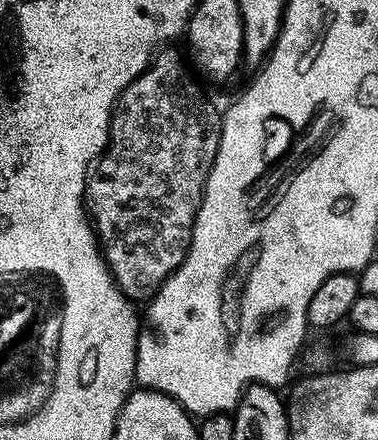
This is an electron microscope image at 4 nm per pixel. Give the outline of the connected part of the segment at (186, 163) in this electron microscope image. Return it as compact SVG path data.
M174 47L159 48L150 58L148 68L124 87L112 106L110 142L86 178L84 204L106 268L114 276L119 291L131 302L145 302L186 257L202 192L220 147L222 118L220 109L218 113L205 91L194 82Z

